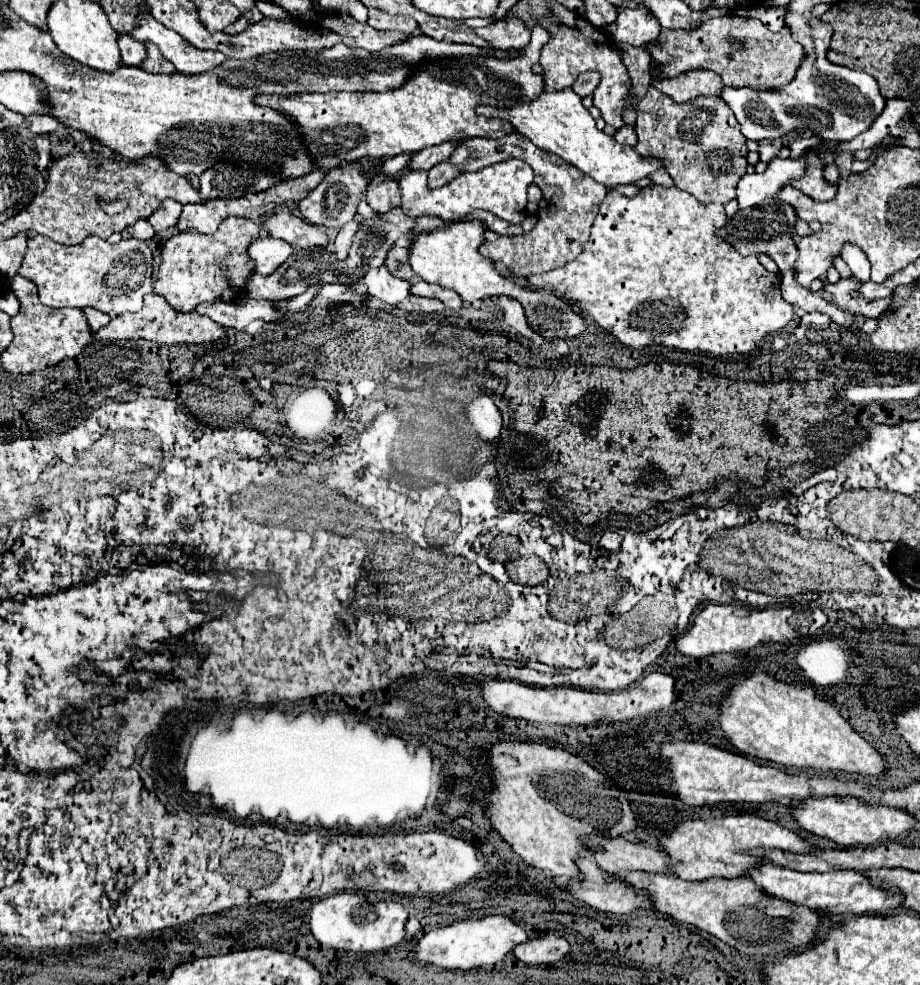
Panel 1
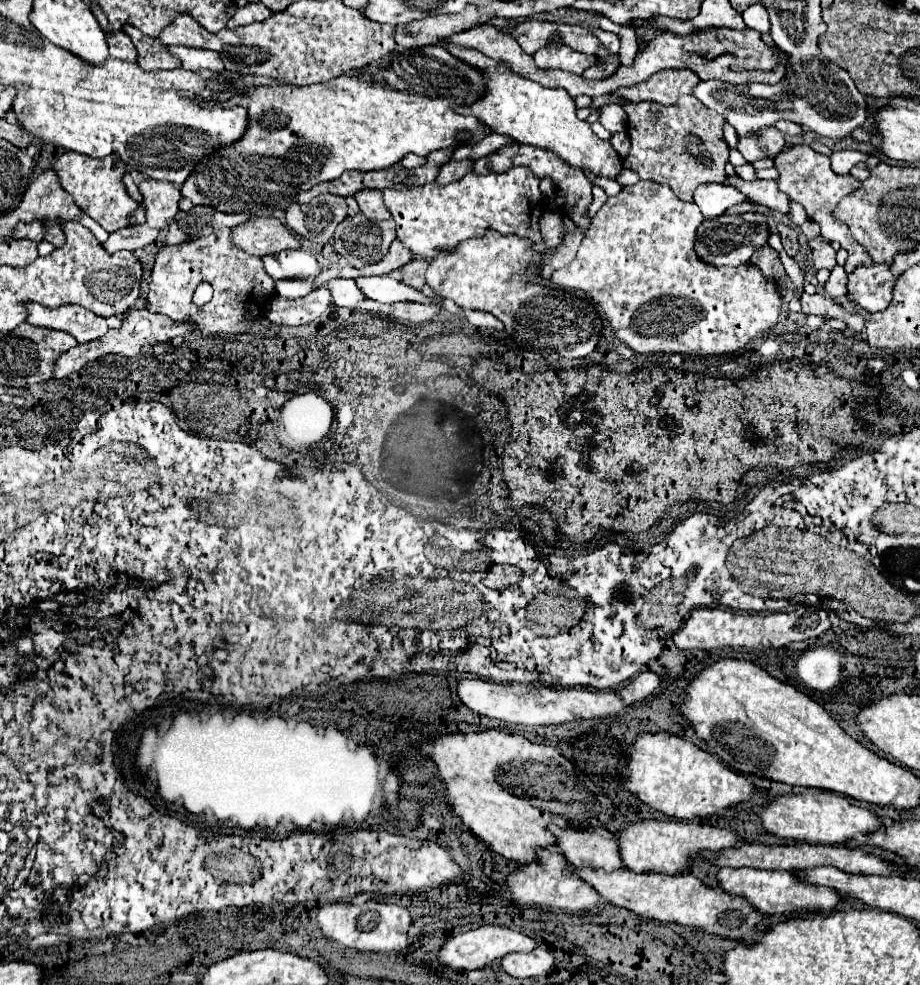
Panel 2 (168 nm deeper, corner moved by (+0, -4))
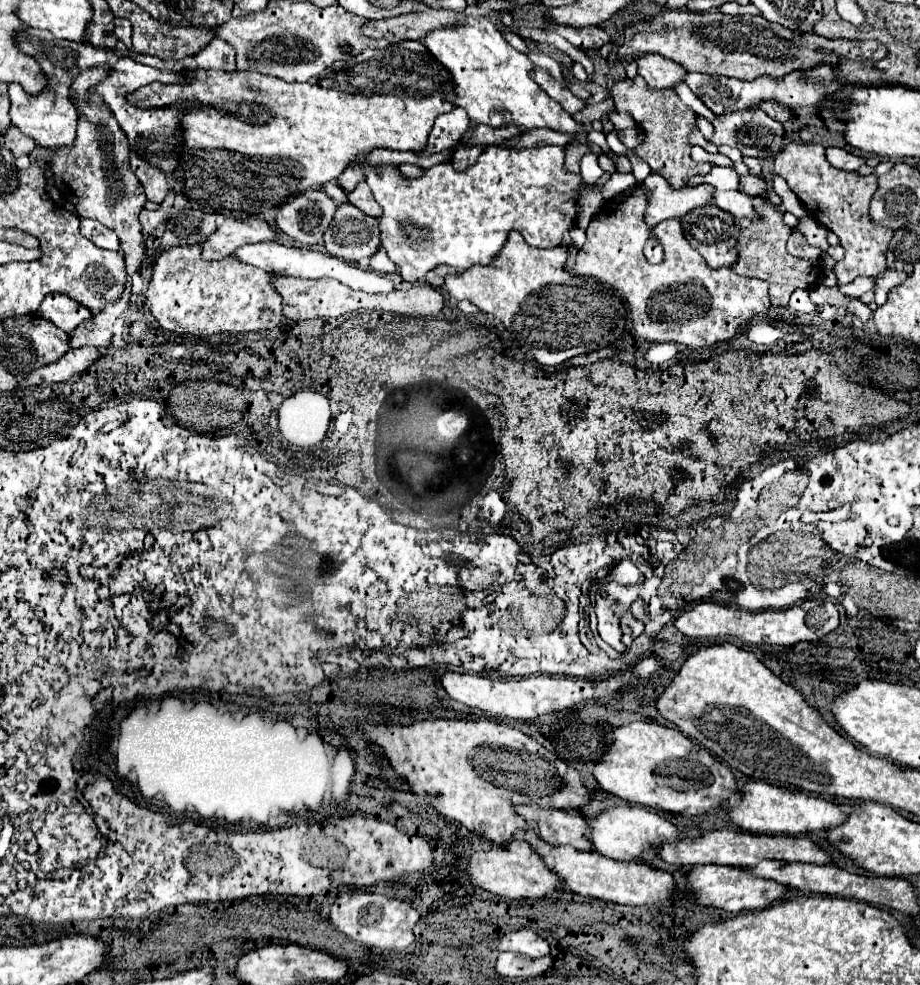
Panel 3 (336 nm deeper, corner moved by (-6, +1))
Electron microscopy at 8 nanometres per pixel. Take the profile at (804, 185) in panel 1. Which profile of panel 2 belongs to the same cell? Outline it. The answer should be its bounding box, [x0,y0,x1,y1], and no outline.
[774,145,872,275]

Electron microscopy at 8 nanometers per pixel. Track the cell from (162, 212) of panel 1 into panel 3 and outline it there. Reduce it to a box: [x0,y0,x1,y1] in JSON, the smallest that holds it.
[130,152,172,204]

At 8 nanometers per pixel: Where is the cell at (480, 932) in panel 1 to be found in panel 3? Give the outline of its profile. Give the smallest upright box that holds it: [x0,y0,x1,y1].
[498,928,550,958]

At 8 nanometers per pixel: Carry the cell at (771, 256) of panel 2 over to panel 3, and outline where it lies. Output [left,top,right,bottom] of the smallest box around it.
[732,198,820,306]

